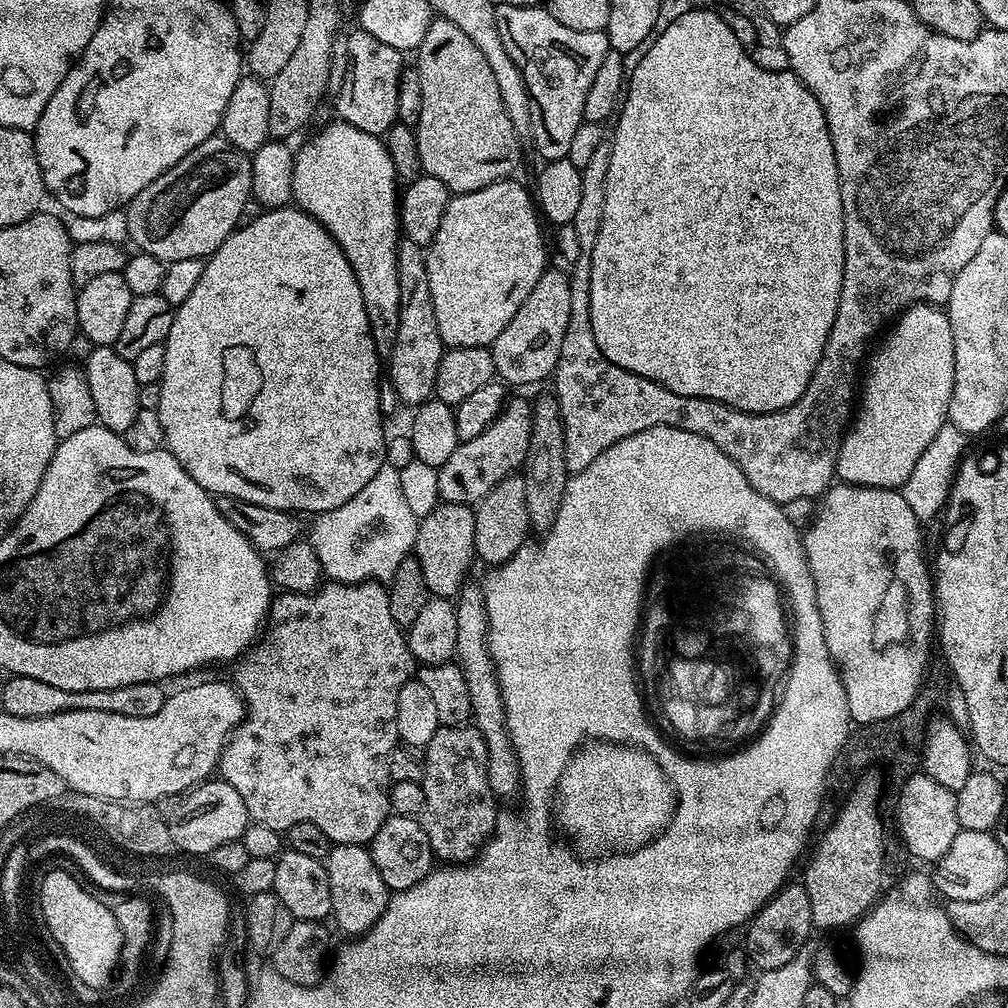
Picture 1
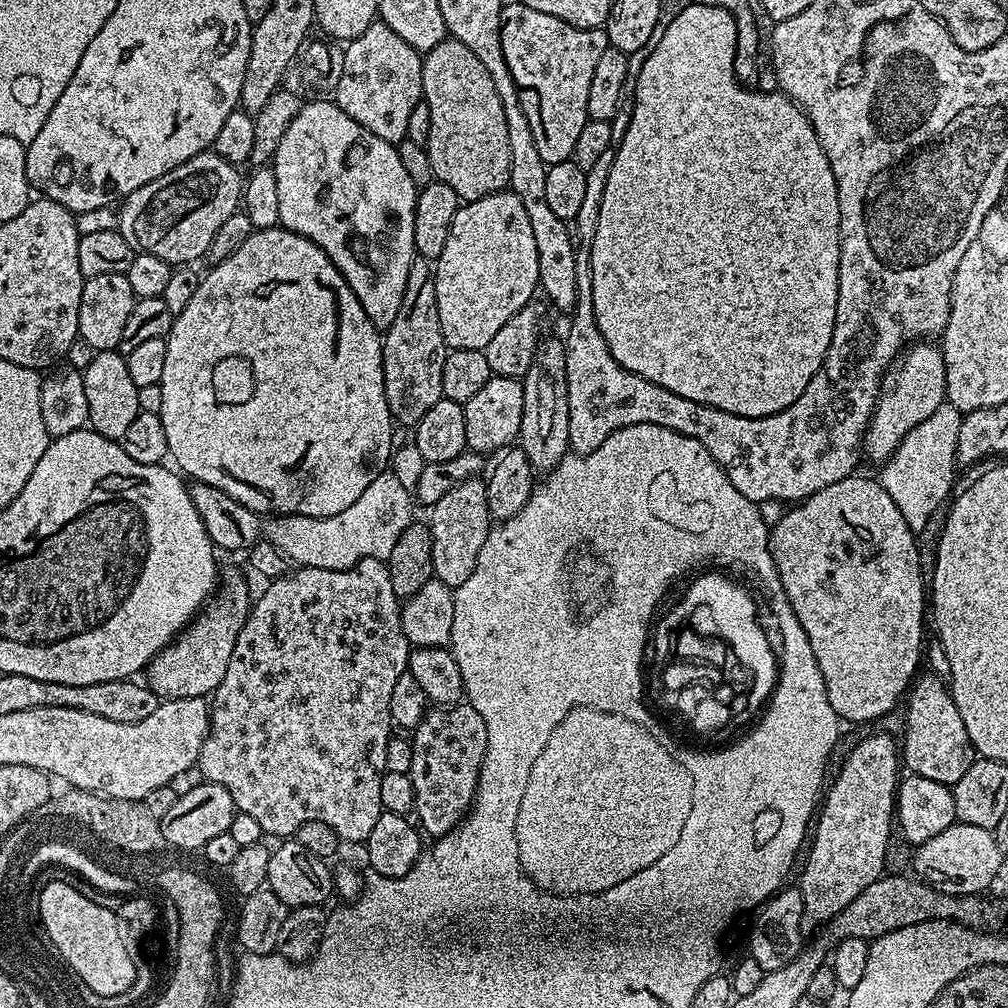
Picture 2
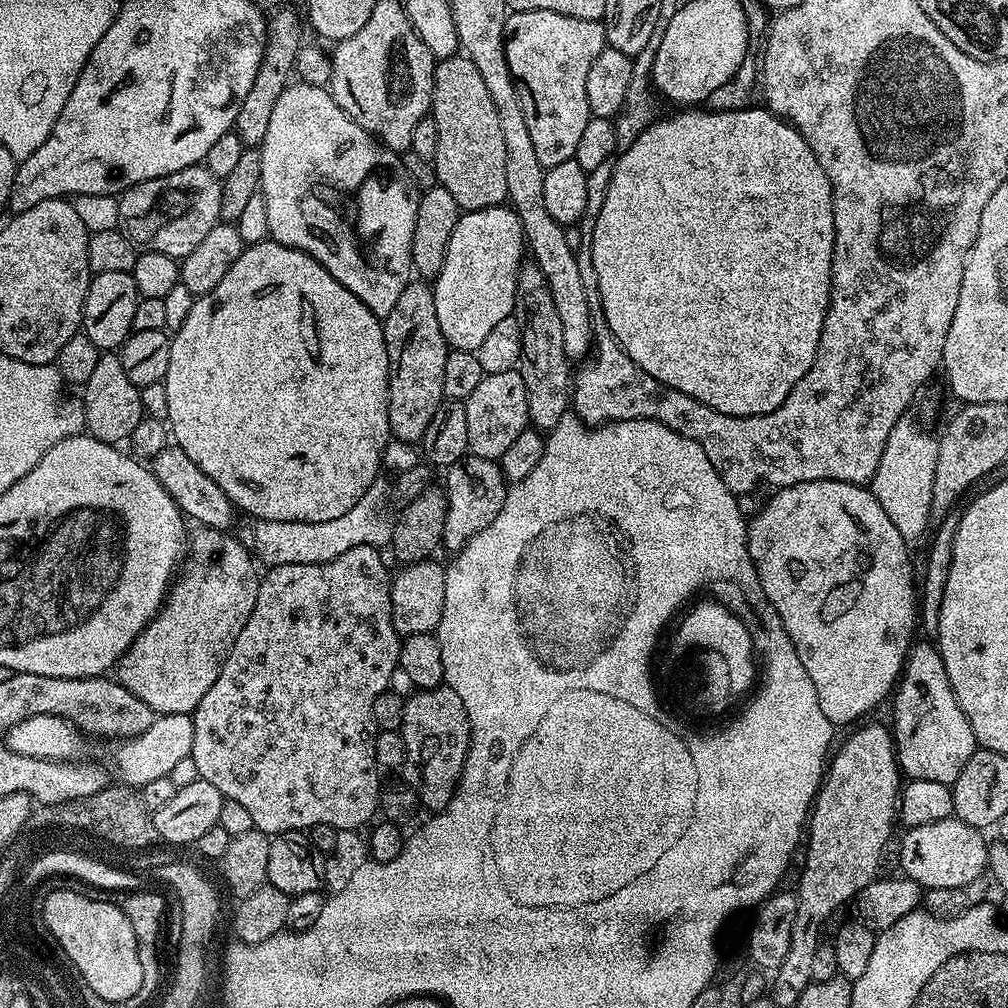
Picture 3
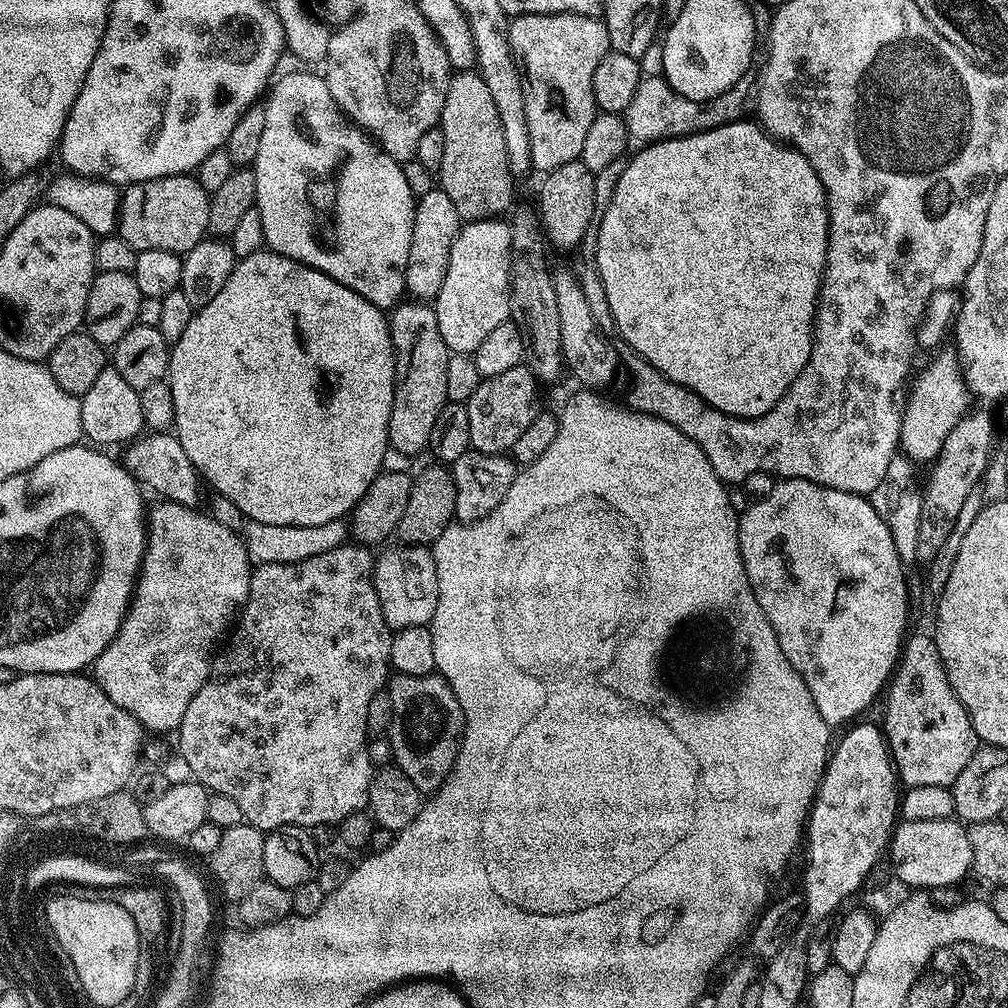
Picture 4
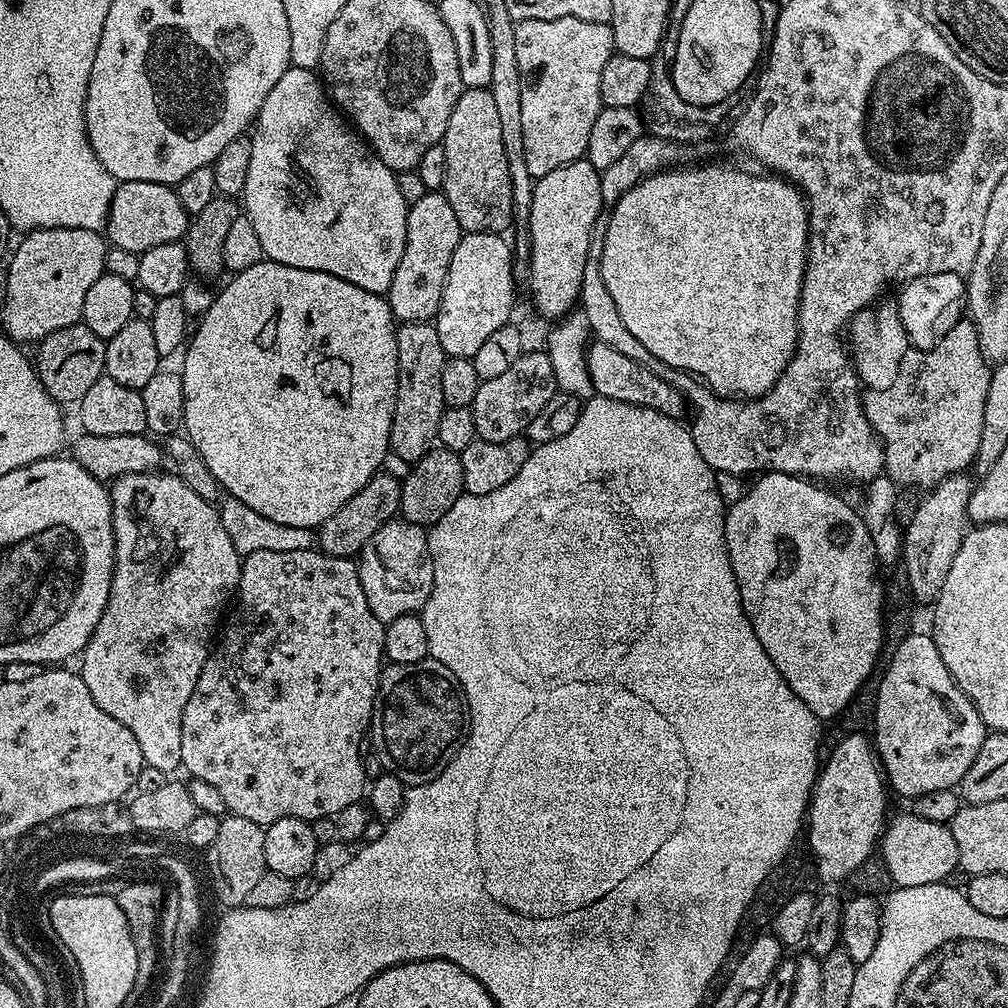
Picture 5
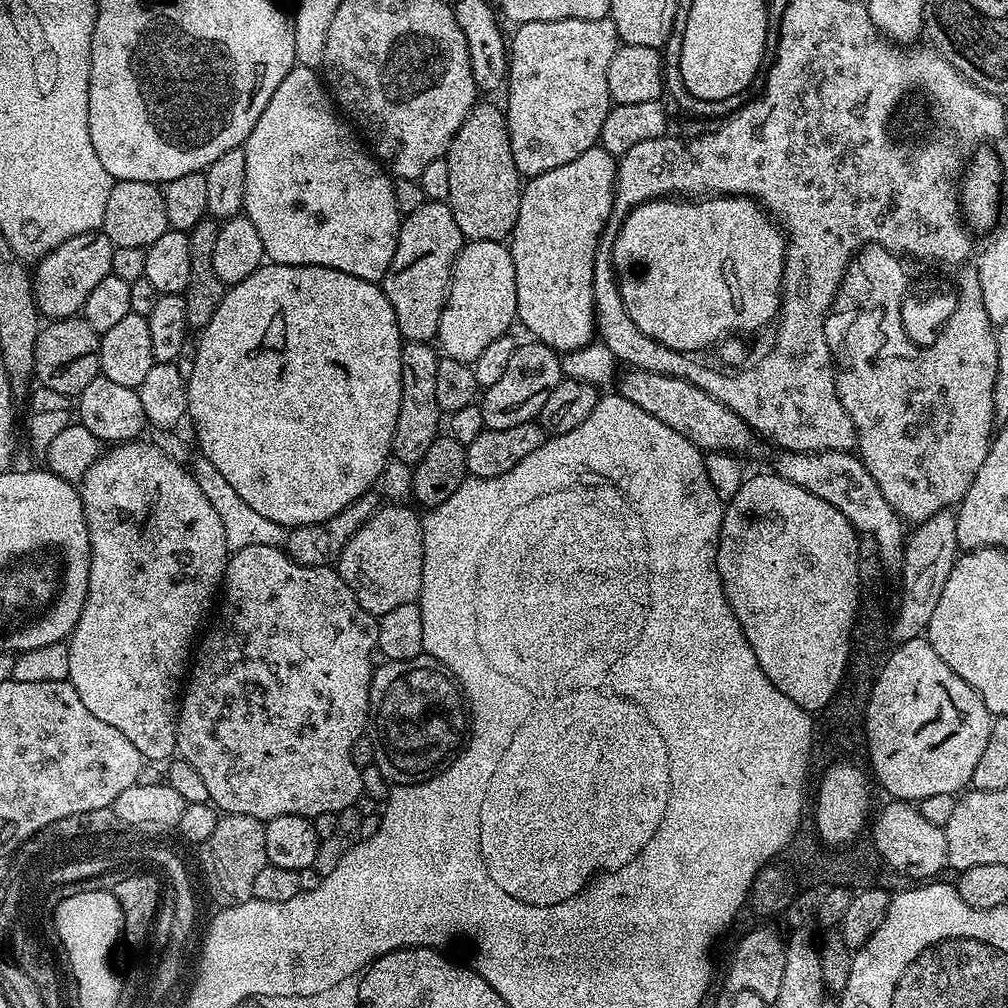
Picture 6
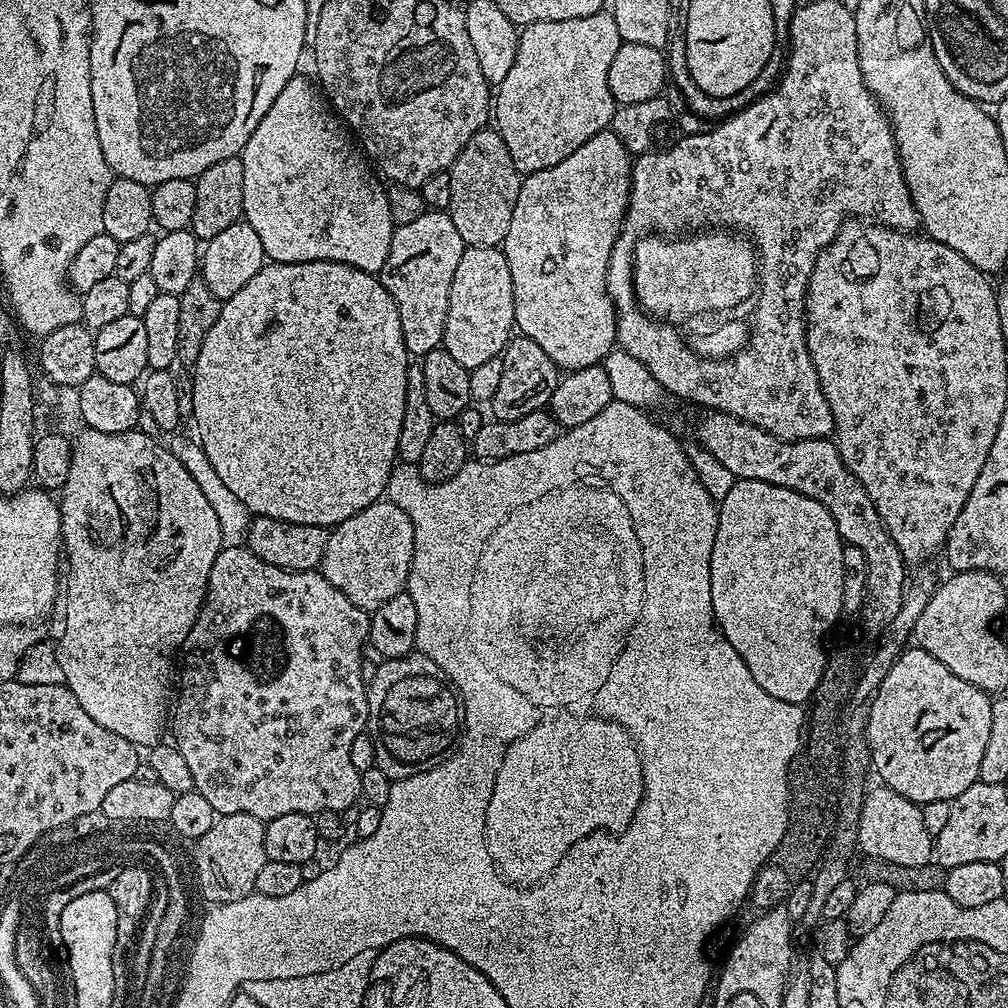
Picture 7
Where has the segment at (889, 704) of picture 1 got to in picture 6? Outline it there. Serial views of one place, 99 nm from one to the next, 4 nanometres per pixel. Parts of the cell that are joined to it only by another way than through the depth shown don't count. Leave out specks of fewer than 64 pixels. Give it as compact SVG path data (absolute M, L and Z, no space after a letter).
M765 470L761 476L749 475L744 483L740 485L738 494L730 498L724 505L724 517L722 518L722 530L718 542L718 574L722 578L722 590L730 602L730 610L734 610L734 618L742 626L742 634L746 634L746 642L750 642L750 650L754 650L754 658L758 658L758 666L790 698L790 702L798 702L802 710L809 714L820 714L824 711L844 682L845 673L848 670L849 659L854 651L853 628L856 622L857 612L862 605L862 585L860 582L860 571L858 570L858 554L860 553L860 539L853 524L842 514L842 510L834 510L830 502L822 502L818 494L810 494L810 490L802 490L794 482L790 482L785 476L777 476L771 470Z

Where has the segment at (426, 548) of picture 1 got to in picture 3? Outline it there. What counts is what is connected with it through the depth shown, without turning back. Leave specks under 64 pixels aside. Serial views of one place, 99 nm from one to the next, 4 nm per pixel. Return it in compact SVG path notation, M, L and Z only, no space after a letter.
M471 454L457 464L452 464L446 470L445 476L448 477L442 484L448 493L448 509L442 544L445 549L449 548L449 553L455 554L472 541L474 534L486 530L486 526L490 526L490 522L498 518L510 484L505 480L504 472L497 461Z

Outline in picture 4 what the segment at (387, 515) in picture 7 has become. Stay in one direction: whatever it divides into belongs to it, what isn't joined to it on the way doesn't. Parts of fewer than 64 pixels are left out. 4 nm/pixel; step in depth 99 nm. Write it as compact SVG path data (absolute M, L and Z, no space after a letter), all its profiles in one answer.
M397 543L397 548L385 547L372 565L372 581L382 606L388 627L395 630L406 626L431 625L434 610L438 610L438 574L431 551L423 544Z

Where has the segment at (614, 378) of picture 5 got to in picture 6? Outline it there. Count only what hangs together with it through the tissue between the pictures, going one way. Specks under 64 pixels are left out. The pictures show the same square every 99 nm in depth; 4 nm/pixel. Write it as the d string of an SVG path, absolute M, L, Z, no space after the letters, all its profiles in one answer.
M628 368L618 376L618 395L626 398L626 402L634 402L634 406L646 410L658 422L670 426L670 430L682 434L682 438L690 438L694 446L708 454L741 454L754 441L752 427L734 410L722 406L706 390L686 382L682 378L663 376L647 372L641 368Z

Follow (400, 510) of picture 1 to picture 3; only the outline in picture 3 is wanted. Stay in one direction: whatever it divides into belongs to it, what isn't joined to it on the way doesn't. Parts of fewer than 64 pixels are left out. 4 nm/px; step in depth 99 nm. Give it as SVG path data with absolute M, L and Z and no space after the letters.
M377 478L347 514L329 522L277 522L274 519L256 520L255 546L253 551L265 563L265 567L278 565L312 565L333 560L338 554L358 545L383 547L391 541L392 516L388 514L390 486L384 479Z

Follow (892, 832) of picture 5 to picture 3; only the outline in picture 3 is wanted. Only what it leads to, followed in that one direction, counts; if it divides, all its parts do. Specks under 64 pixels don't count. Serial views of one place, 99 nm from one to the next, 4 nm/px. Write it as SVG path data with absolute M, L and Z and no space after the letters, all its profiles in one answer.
M949 818L934 822L930 826L918 826L903 833L904 841L898 844L900 849L899 867L904 868L903 875L918 882L921 889L928 888L964 888L972 884L980 875L985 875L988 866L989 841L984 840L981 829L966 822Z

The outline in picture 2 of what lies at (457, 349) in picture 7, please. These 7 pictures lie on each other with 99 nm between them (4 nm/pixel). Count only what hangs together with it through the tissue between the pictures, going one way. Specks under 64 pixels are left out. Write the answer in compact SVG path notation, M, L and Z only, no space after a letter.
M505 190L490 194L486 198L461 203L460 209L454 214L454 222L450 226L450 234L446 238L446 247L434 262L434 271L436 274L436 297L438 298L438 322L442 326L445 344L449 349L483 350L490 342L490 338L494 338L494 334L498 334L498 330L502 330L502 326L506 326L506 322L510 322L510 318L514 318L514 314L518 314L518 310L533 303L535 296L532 295L537 295L538 292L540 283L538 278L538 245L534 243L534 229L531 228L530 218L522 206L522 198L518 198L511 190Z

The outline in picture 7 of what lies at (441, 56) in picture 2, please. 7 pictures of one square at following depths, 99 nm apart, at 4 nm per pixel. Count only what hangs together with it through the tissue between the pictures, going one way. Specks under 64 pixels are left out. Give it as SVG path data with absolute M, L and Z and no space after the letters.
M485 126L475 132L447 171L450 174L450 206L446 211L458 234L462 234L464 245L469 248L500 248L506 230L510 230L522 173L514 166L510 150L506 150L506 142L502 142L495 127Z

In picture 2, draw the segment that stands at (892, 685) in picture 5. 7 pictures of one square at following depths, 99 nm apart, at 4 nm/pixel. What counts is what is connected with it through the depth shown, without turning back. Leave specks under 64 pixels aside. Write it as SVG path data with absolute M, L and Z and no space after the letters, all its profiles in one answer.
M931 674L922 676L906 696L908 717L904 720L902 764L913 776L934 778L934 782L951 786L970 770L974 749L966 734L966 726L962 726L962 714L958 714L958 706L954 706L949 685Z

